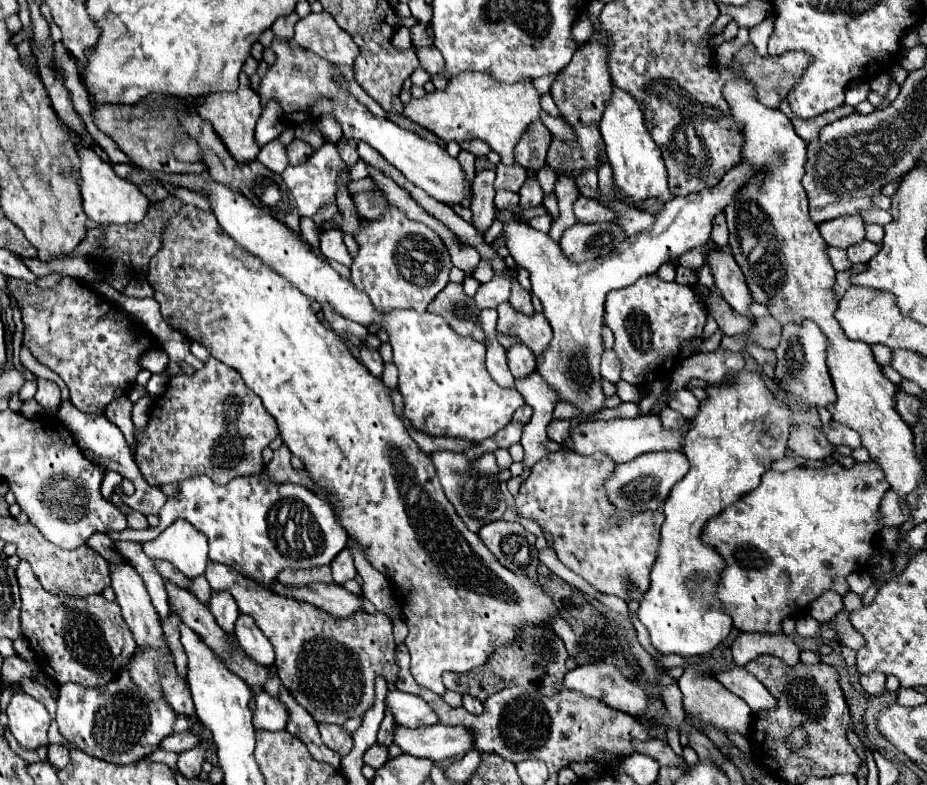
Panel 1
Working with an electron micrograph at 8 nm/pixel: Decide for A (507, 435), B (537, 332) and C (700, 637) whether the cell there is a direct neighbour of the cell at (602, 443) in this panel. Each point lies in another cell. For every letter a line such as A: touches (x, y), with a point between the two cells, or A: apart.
A: apart
B: apart
C: touches (683, 436)

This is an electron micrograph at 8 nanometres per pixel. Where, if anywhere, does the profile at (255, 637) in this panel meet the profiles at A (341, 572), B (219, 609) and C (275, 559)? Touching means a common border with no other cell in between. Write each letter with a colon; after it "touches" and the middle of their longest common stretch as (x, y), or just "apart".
A: apart
B: touches (234, 624)
C: apart

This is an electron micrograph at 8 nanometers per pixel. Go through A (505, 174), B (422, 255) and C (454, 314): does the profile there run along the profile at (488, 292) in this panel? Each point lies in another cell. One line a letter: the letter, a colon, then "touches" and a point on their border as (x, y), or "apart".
A: apart
B: apart
C: touches (475, 305)

